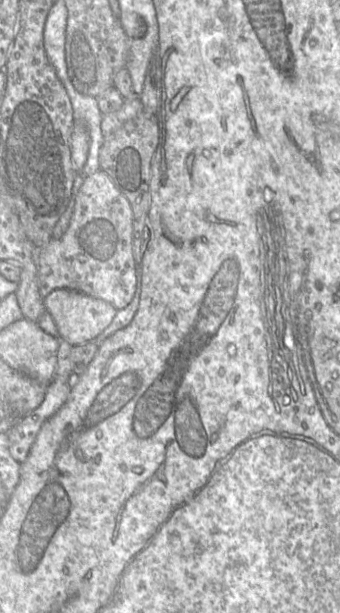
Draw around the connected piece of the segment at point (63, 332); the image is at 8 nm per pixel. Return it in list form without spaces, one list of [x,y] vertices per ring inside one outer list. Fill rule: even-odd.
[[[55,289],[44,298],[46,311],[52,316],[58,337],[71,346],[93,341],[110,325],[117,309],[110,303],[69,289]]]

